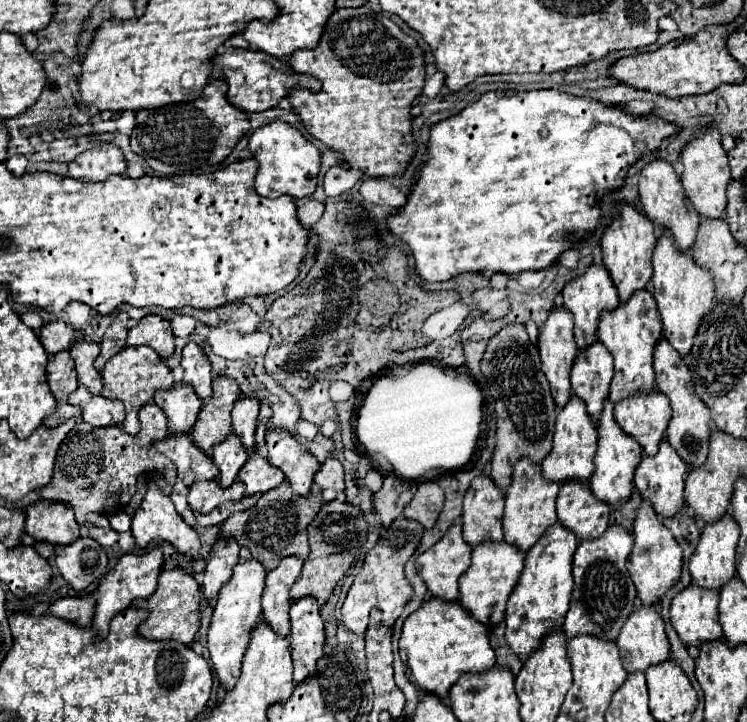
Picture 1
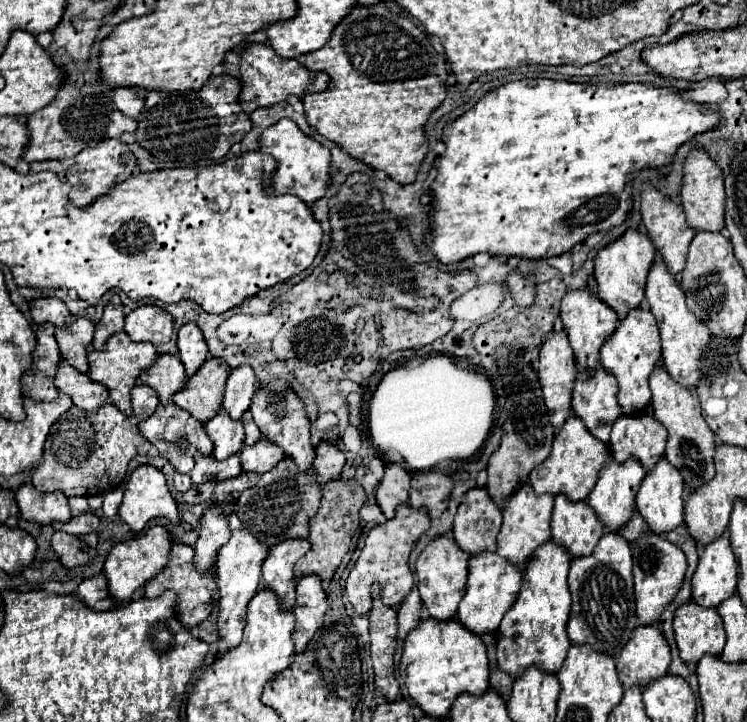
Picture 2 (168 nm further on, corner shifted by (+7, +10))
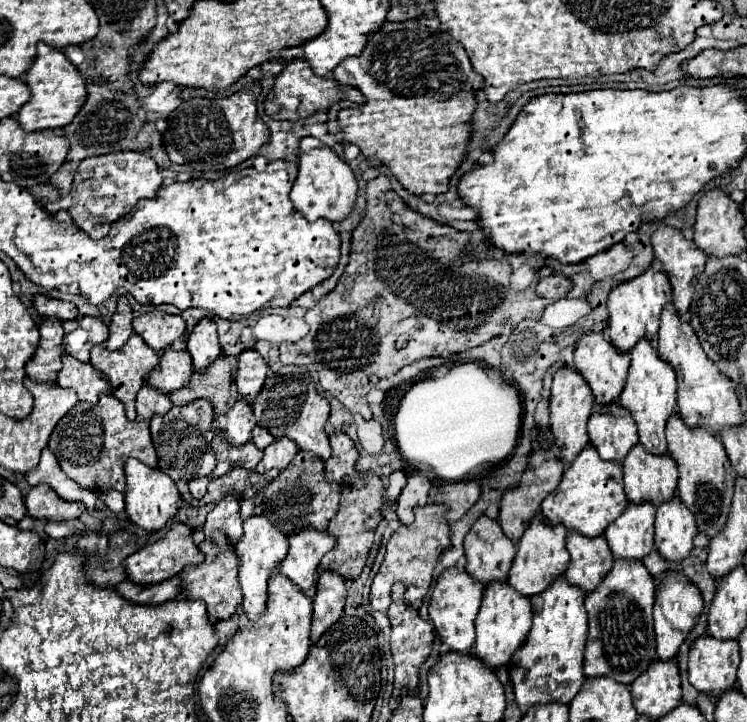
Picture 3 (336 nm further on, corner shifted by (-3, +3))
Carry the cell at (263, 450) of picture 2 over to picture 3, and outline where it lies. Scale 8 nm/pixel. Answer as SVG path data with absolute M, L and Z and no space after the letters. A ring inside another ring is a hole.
M275 440L263 450L263 460L257 464L257 472L263 474L267 470L285 470L297 452L299 448L291 444L291 440Z

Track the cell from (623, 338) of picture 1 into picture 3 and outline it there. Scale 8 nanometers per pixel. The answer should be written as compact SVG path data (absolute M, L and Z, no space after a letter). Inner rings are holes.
M641 338L635 348L631 350L631 366L627 374L627 382L621 390L619 402L633 412L633 420L639 430L641 444L653 452L653 454L665 454L667 442L665 442L665 420L675 412L675 396L677 396L677 380L673 366L667 364L653 346L651 340Z

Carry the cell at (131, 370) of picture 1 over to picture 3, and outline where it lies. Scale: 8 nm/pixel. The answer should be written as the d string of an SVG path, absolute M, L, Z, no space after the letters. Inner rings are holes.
M133 334L119 350L113 350L113 352L107 350L107 348L103 348L103 346L95 346L95 348L91 350L91 364L107 376L107 380L109 380L111 386L113 386L115 398L125 404L127 418L129 418L129 420L135 420L135 396L137 396L137 392L145 386L147 374L159 364L157 352L151 350L151 348L143 342L143 338L141 338L139 334Z

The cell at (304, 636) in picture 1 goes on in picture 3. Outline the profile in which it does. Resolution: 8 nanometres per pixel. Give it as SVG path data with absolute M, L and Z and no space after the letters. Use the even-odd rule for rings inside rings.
M321 572L317 580L317 594L313 598L313 622L311 642L315 644L325 630L339 620L345 606L345 580L337 572Z

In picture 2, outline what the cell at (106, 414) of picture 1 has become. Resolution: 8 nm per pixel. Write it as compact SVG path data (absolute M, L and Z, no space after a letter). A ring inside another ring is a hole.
M61 361L61 365L57 365L55 387L61 393L67 393L77 407L87 411L95 411L109 399L109 391L105 389L105 385L93 381L87 373L73 369L67 361Z

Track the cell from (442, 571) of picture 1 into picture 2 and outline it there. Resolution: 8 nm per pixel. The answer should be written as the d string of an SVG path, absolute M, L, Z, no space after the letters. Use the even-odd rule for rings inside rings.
M451 537L433 539L417 559L417 589L421 593L421 601L427 607L429 615L437 621L449 621L457 615L457 605L465 595L467 581L467 561L469 555L459 549L459 545Z

